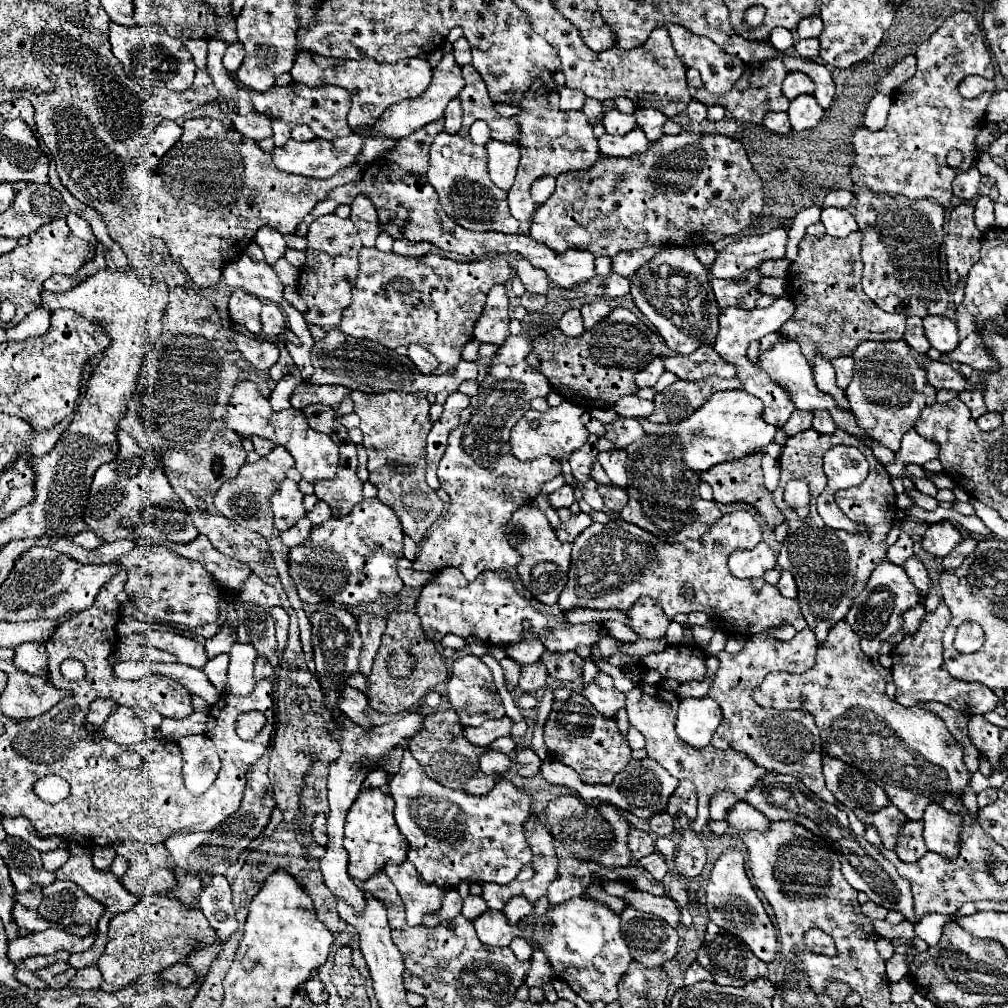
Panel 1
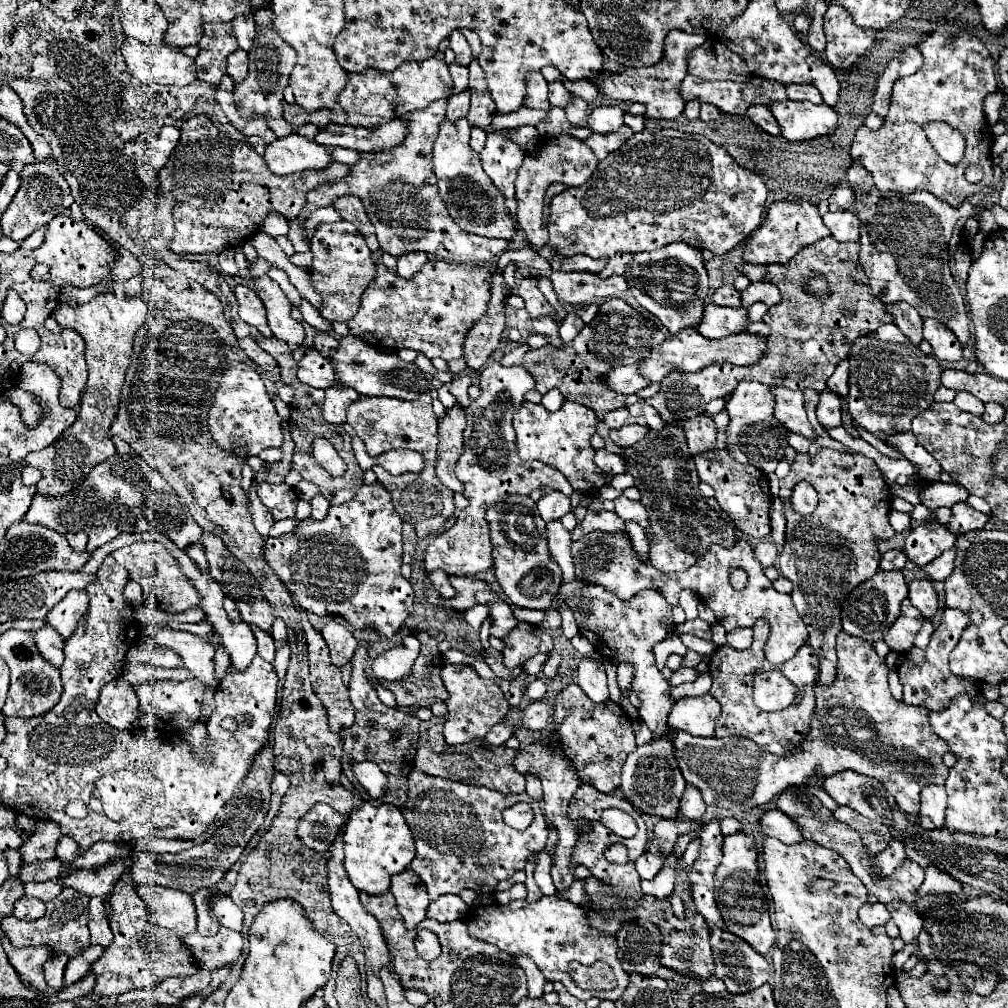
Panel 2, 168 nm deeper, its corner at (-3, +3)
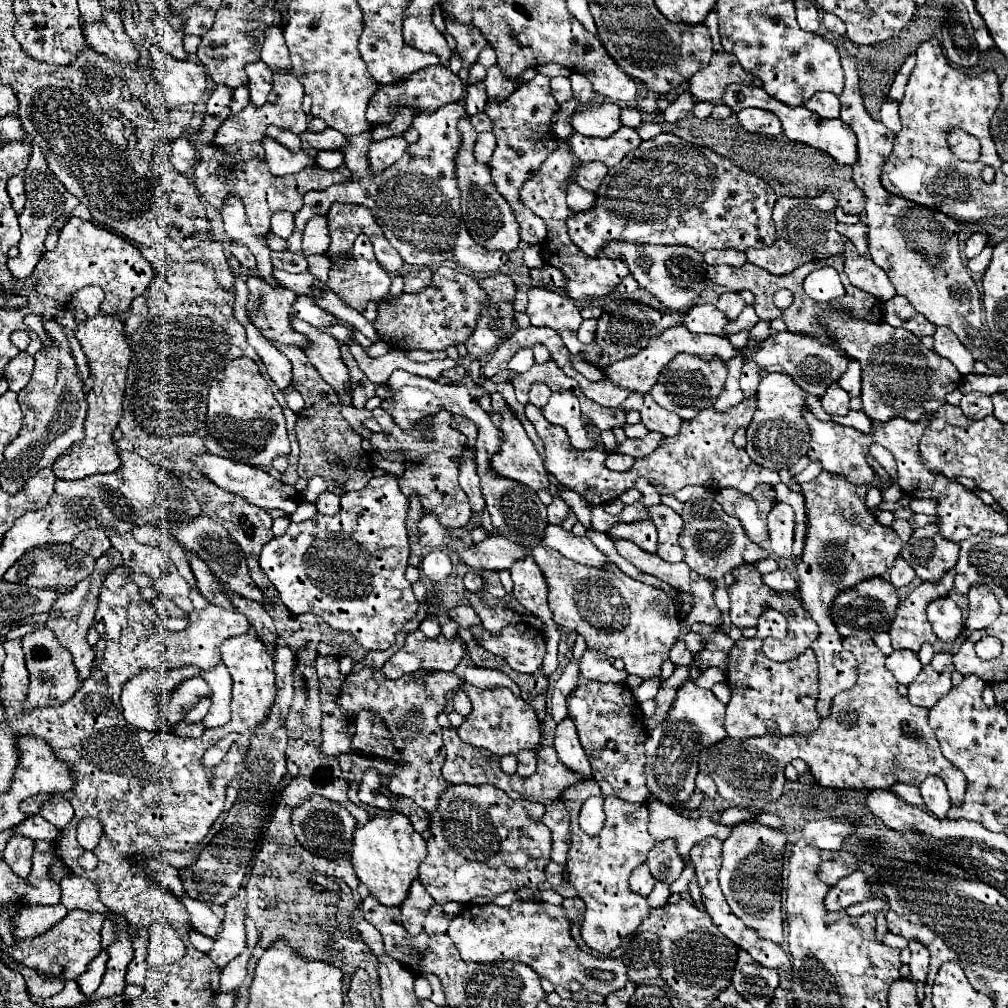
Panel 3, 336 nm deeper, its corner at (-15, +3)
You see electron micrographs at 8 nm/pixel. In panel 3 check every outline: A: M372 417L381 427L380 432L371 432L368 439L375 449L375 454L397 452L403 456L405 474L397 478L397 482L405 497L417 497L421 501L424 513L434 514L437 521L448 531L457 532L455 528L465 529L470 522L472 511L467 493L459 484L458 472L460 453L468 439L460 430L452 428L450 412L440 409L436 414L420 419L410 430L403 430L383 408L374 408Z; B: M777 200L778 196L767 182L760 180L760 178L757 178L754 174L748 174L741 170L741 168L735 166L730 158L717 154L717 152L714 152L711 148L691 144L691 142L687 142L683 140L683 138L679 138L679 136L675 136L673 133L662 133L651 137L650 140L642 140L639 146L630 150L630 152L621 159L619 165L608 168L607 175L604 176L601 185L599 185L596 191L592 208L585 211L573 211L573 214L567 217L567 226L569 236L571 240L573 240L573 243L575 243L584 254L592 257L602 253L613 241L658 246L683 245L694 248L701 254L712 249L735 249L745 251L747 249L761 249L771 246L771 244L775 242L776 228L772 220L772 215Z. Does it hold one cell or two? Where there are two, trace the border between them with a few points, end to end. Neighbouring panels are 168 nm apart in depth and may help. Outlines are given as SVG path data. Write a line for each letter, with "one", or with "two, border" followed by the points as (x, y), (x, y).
A: one
B: one

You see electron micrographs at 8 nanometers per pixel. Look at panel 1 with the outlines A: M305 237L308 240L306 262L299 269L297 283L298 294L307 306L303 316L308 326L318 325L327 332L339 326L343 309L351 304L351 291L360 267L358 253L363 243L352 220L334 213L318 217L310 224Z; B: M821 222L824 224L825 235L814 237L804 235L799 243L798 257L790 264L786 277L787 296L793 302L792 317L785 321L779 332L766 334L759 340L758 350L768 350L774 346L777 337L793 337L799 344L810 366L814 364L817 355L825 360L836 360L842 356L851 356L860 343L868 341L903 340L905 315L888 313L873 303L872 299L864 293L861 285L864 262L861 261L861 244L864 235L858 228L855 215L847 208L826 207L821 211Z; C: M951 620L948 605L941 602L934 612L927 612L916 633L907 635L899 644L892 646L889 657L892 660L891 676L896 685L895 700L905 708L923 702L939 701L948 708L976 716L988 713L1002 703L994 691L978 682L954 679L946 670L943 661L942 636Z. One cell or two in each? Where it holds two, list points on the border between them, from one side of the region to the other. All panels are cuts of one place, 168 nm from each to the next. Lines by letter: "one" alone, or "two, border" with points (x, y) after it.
A: one
B: two, border (858, 230), (853, 230), (843, 237), (825, 234)
C: one

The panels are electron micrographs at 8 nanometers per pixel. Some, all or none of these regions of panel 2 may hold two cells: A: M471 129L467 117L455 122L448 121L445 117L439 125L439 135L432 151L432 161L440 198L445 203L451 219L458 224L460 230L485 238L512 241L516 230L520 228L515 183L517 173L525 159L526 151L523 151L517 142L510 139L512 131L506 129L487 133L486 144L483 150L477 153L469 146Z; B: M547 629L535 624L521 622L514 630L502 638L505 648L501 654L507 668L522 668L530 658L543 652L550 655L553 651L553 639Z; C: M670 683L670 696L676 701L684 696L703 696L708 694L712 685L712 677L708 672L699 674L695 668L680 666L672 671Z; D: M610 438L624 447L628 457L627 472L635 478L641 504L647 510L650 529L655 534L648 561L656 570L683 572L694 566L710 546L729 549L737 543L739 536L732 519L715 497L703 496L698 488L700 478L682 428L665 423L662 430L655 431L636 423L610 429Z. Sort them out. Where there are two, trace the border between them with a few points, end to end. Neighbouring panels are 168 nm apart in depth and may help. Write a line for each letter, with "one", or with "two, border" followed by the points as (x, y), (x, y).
A: two, border (479, 153), (478, 156), (482, 169), (504, 198), (504, 206), (513, 220), (516, 229)
B: one
C: two, border (700, 675), (690, 682), (670, 685)
D: two, border (650, 431), (635, 445), (624, 447)

